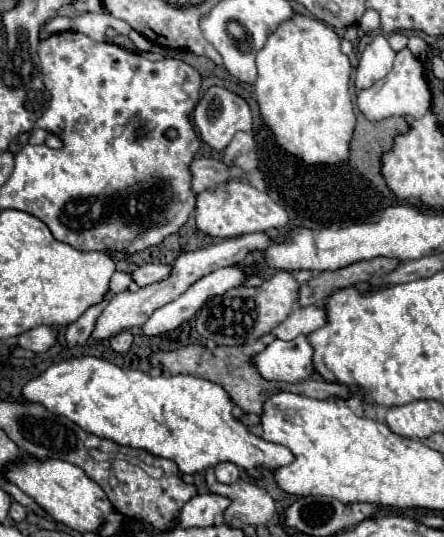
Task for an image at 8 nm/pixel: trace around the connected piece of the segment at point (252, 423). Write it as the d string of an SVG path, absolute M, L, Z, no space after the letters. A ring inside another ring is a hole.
M238 407L234 409L234 415L238 417L238 419L242 419L243 423L246 424L250 431L257 435L262 436L262 426L260 425L260 416L250 413L244 413L244 411L240 411Z

